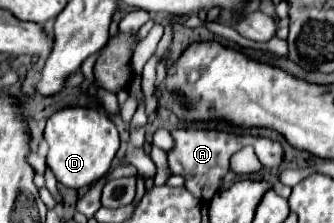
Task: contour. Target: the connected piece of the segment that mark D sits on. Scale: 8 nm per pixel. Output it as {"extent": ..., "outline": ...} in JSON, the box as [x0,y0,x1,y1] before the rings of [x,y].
{"extent":[44,106,120,188],"outline":[[[82,106],[62,108],[54,112],[46,122],[44,138],[50,148],[46,164],[54,172],[58,182],[68,188],[82,188],[100,180],[108,172],[120,146],[118,130],[112,118],[100,114],[94,108],[82,108]]]}

